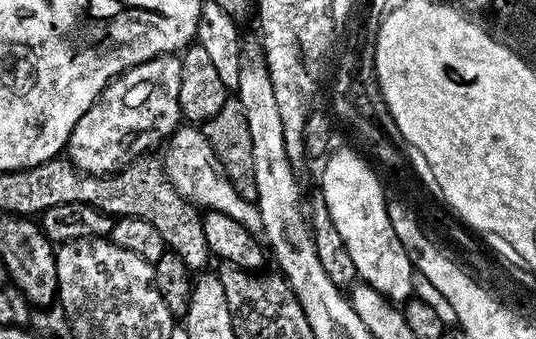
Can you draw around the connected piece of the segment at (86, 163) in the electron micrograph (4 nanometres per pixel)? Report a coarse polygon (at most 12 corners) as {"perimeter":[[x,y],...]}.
{"perimeter":[[182,62],[112,80],[65,147],[88,176],[121,172],[183,123]]}

